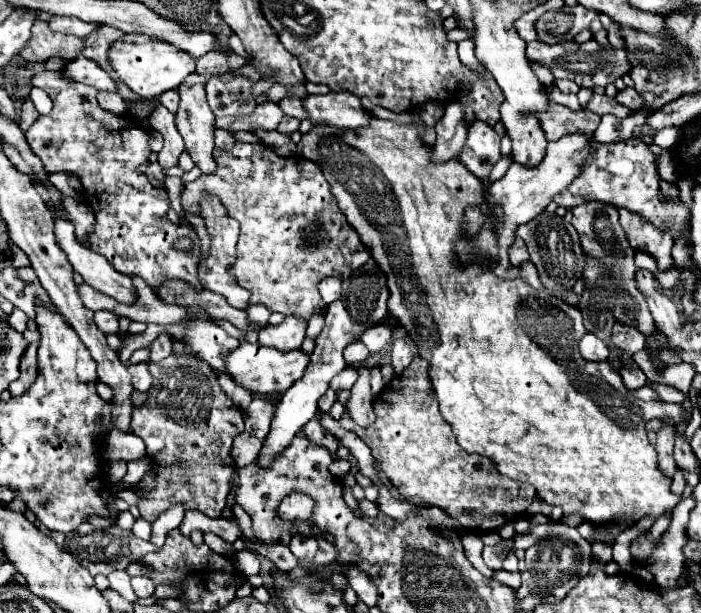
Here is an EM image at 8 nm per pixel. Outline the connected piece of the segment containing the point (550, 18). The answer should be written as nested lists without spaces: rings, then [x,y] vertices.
[[[583,5],[547,11],[535,23],[537,39],[549,45],[571,41],[579,31],[587,29],[593,19],[599,19],[599,13],[593,9],[585,9]]]

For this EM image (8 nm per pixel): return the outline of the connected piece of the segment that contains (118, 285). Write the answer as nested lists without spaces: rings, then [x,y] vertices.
[[[53,217],[53,223],[55,223],[57,245],[65,251],[67,261],[73,265],[73,271],[77,271],[87,285],[121,303],[131,305],[137,301],[137,291],[131,279],[117,273],[113,265],[105,261],[105,257],[83,247],[75,237],[75,227],[69,219]]]

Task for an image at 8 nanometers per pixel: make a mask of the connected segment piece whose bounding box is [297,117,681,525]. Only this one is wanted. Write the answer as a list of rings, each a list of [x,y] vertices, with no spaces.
[[[373,117],[369,129],[361,129],[361,133],[337,133],[337,129],[317,125],[307,135],[301,137],[301,141],[297,143],[297,153],[321,167],[325,179],[331,185],[331,193],[335,195],[337,205],[345,213],[349,225],[353,225],[353,229],[361,235],[361,239],[371,247],[371,255],[377,261],[377,265],[381,265],[381,269],[385,269],[385,275],[389,277],[389,291],[391,291],[389,313],[393,313],[393,317],[397,317],[397,321],[401,321],[401,327],[405,327],[409,337],[415,341],[419,355],[431,361],[429,377],[433,381],[435,395],[439,399],[439,409],[441,409],[441,415],[445,417],[445,421],[453,427],[457,443],[467,453],[477,453],[477,455],[491,459],[501,475],[507,475],[515,481],[531,483],[541,501],[561,507],[567,517],[579,515],[583,521],[587,521],[591,525],[607,525],[607,523],[635,525],[643,517],[659,519],[661,515],[671,515],[675,505],[681,501],[681,495],[671,493],[671,477],[665,477],[661,473],[661,469],[657,467],[657,451],[649,443],[647,431],[645,431],[647,421],[657,419],[657,415],[663,415],[661,401],[645,403],[645,401],[635,399],[629,391],[625,391],[619,371],[613,371],[609,363],[597,365],[597,363],[585,361],[579,355],[577,345],[579,345],[579,339],[587,333],[587,329],[583,325],[583,319],[581,319],[581,313],[577,307],[571,307],[571,305],[563,303],[561,299],[553,297],[551,293],[545,293],[545,289],[537,291],[523,281],[499,279],[491,273],[491,269],[483,269],[479,265],[461,267],[455,261],[453,245],[459,237],[459,223],[461,223],[465,207],[467,205],[481,205],[485,209],[483,185],[477,177],[473,177],[473,173],[469,173],[461,165],[459,159],[451,159],[447,163],[431,163],[433,151],[423,145],[421,133],[423,133],[423,127],[417,123],[399,125],[395,121],[383,121],[377,117]]]

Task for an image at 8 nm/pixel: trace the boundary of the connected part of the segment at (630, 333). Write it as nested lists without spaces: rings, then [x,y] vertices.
[[[615,325],[611,337],[613,337],[615,347],[619,347],[621,351],[627,351],[631,355],[635,351],[643,349],[643,343],[645,343],[645,337],[635,327],[627,327],[627,325]]]

